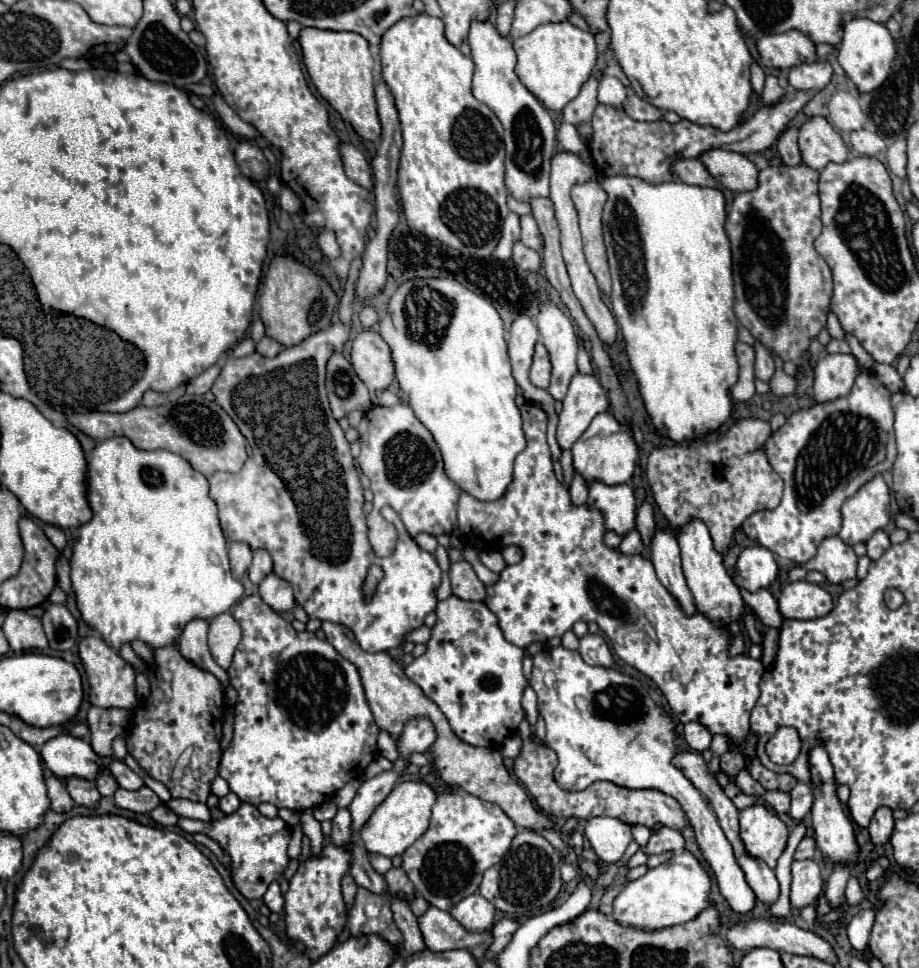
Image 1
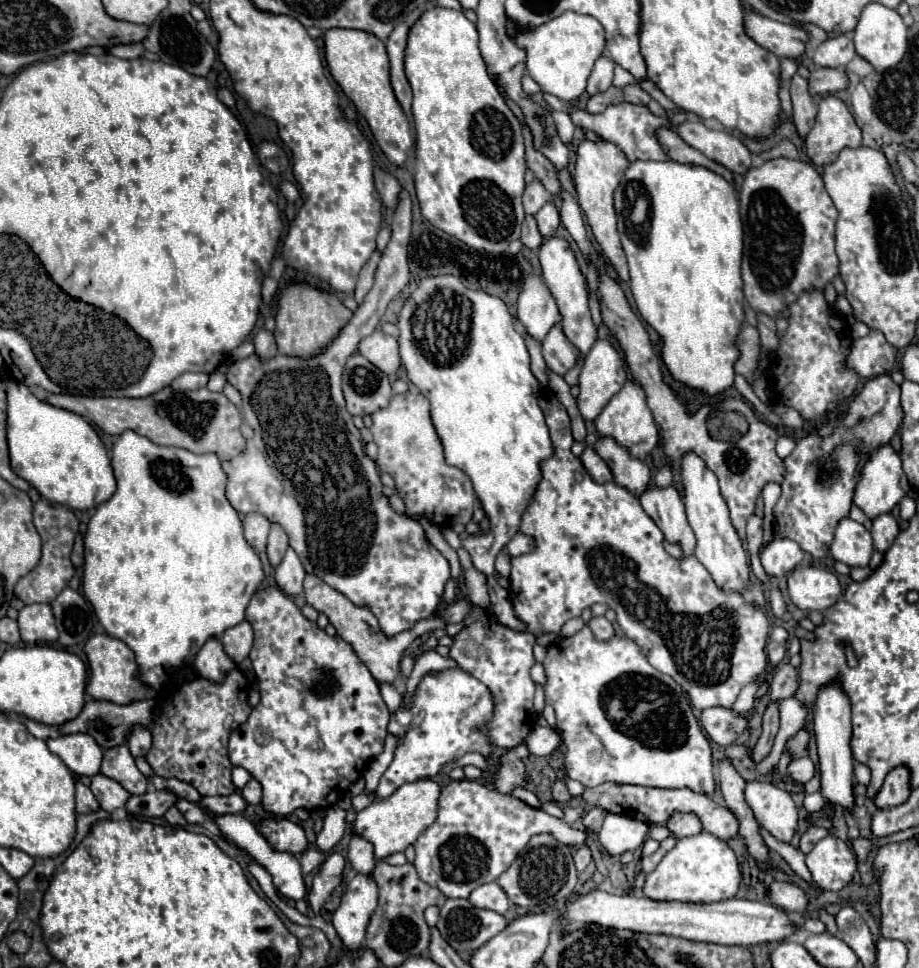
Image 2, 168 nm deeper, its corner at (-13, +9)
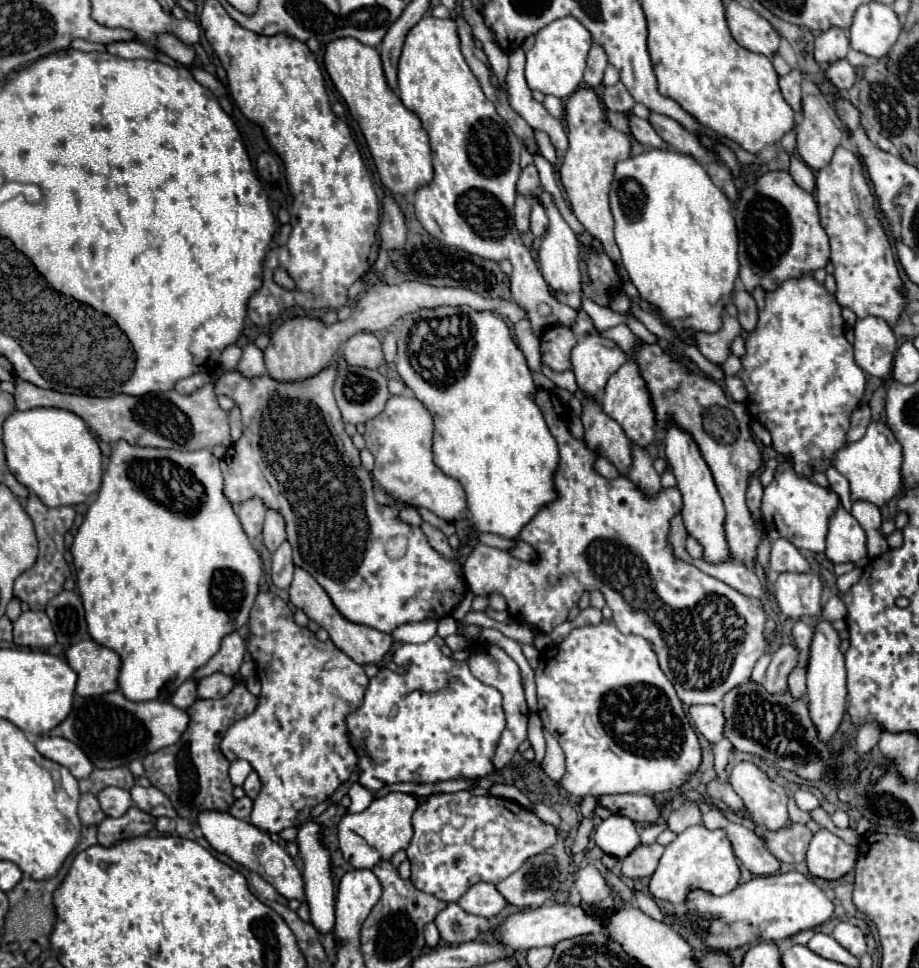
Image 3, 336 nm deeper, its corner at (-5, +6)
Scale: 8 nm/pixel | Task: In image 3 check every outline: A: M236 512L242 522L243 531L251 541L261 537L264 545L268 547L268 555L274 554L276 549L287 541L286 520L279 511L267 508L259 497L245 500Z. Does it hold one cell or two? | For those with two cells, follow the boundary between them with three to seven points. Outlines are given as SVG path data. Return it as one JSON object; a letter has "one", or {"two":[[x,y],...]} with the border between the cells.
{"A":{"two":[[267,508],[262,523],[261,536]]}}

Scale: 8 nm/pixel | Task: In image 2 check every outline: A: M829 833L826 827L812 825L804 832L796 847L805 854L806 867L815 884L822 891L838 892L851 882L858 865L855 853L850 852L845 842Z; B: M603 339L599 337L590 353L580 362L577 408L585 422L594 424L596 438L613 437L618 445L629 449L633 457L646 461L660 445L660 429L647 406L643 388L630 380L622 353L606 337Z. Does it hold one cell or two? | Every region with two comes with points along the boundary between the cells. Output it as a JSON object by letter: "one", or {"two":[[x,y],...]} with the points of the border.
{"A":{"two":[[829,835],[820,839],[805,855]]},"B":{"two":[[629,380],[605,404],[593,422]]}}

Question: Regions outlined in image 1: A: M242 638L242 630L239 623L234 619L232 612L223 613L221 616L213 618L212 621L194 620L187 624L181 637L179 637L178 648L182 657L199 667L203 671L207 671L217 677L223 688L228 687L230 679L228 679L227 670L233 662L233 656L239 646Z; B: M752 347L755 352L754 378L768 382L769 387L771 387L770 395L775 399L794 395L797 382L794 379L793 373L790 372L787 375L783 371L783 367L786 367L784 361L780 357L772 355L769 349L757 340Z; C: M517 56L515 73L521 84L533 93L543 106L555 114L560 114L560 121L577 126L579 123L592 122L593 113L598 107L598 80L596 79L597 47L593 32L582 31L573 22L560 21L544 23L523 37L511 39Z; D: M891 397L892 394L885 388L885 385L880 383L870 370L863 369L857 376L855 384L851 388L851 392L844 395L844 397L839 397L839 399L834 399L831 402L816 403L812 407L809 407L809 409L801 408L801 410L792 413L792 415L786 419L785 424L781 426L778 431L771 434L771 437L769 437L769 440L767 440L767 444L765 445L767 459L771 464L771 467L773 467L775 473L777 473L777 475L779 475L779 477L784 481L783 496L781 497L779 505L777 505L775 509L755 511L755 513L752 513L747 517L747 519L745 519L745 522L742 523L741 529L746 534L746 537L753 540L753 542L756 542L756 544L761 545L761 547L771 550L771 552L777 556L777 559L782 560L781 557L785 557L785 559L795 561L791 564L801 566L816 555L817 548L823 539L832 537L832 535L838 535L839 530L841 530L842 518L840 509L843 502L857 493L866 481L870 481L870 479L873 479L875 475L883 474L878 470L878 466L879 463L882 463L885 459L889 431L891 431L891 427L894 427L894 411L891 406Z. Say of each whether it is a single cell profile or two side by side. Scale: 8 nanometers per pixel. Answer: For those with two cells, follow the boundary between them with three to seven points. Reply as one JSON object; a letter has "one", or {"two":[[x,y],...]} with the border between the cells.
{"A":{"two":[[209,622],[207,627],[209,652],[212,658],[226,670]]},"B":{"two":[[774,355],[775,369],[768,382]]},"C":{"two":[[594,73],[584,82],[578,93],[562,109],[560,114]]},"D":"one"}

